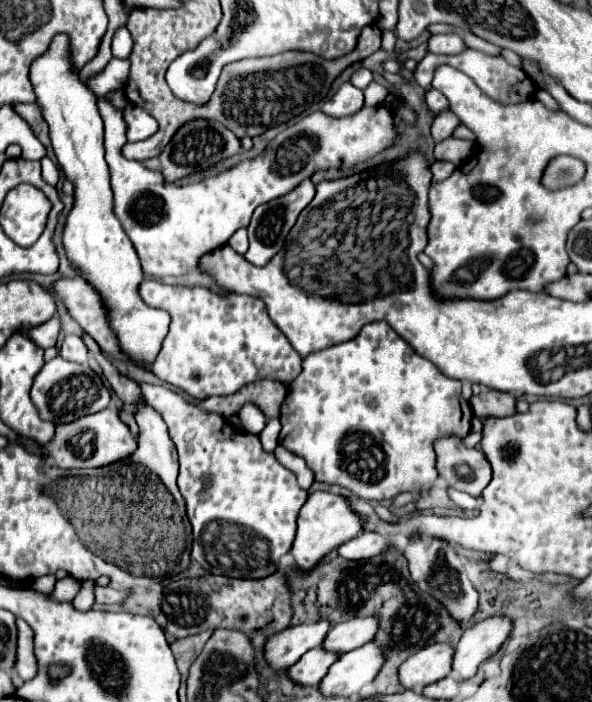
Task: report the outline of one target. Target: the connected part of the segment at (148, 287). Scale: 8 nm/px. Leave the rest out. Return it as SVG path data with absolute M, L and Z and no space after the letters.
M144 280L140 296L148 306L166 310L172 318L164 346L150 370L196 400L228 396L244 384L262 378L290 382L302 368L300 354L294 352L286 336L270 320L260 298L220 296L206 288L168 286L158 280Z

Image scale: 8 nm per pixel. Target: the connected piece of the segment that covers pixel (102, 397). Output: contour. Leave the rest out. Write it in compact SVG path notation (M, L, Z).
M54 358L44 364L40 374L34 378L32 402L40 412L42 420L52 420L54 424L68 424L86 414L96 414L104 410L110 402L110 392L100 380L100 376L90 366L80 366L62 358Z

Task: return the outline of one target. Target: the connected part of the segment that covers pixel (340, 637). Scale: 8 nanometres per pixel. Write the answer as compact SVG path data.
M354 618L348 622L340 622L330 628L326 634L322 648L328 648L330 652L350 652L354 648L360 648L362 644L370 642L378 630L376 618Z

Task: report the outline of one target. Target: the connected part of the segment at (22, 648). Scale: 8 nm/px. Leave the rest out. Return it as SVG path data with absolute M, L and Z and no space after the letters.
M16 618L18 626L18 660L16 660L16 672L24 682L32 680L36 676L36 656L34 656L34 636L32 628L22 620Z

